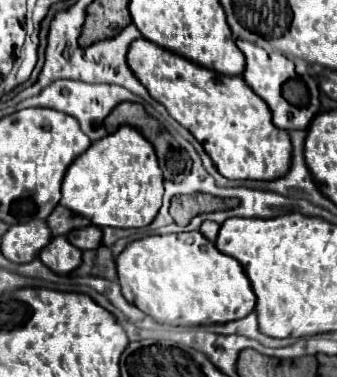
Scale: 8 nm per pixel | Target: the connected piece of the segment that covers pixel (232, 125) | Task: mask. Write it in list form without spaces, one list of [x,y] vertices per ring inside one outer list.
[[[137,38],[129,46],[127,62],[151,98],[163,104],[169,116],[203,144],[225,178],[275,180],[289,170],[291,142],[287,130],[273,126],[267,104],[245,84],[241,76],[229,78],[225,74],[215,74],[209,68],[179,58],[179,54],[157,48],[145,38]]]

